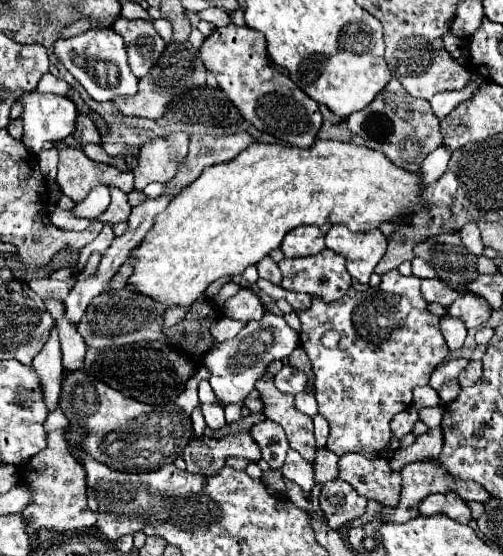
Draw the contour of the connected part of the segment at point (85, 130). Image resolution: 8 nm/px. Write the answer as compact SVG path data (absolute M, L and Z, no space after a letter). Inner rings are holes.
M79 114L77 118L77 128L75 128L74 136L81 136L81 139L88 143L99 144L100 143L100 134L95 124L91 122L89 116L85 114Z

